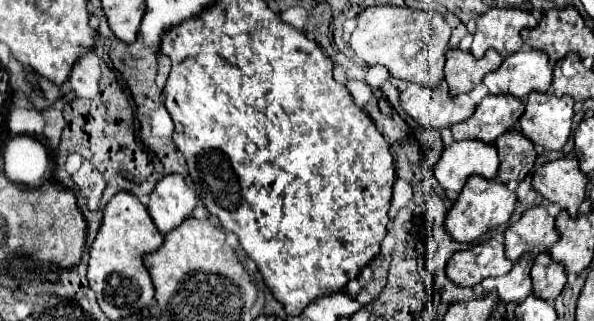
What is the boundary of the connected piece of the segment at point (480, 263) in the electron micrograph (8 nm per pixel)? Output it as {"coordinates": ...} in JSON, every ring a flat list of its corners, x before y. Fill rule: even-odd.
{"coordinates":[[482,242,466,250,458,250,446,264,448,278,458,286,474,288,488,276,504,276,512,262,504,254,500,242]]}

